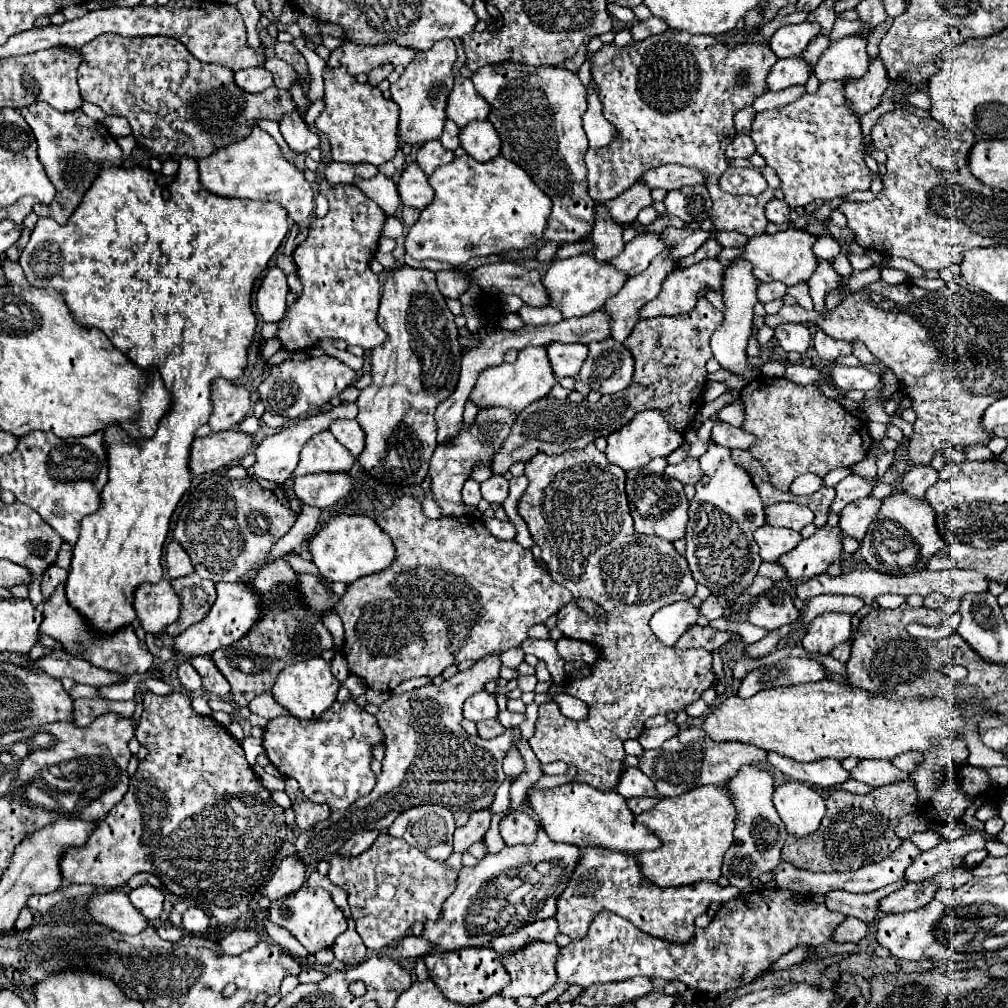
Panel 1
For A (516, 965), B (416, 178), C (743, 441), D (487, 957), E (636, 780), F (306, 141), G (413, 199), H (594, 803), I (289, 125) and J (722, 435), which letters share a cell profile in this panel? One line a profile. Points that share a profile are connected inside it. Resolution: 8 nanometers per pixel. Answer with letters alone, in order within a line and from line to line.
A
B G
C J
D
E
F I
H

